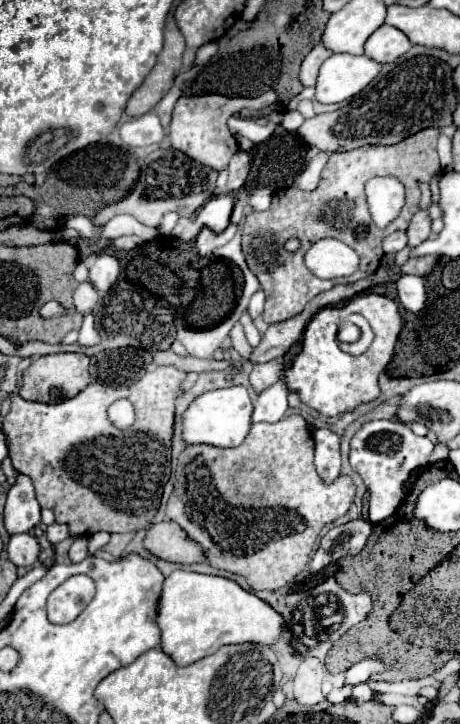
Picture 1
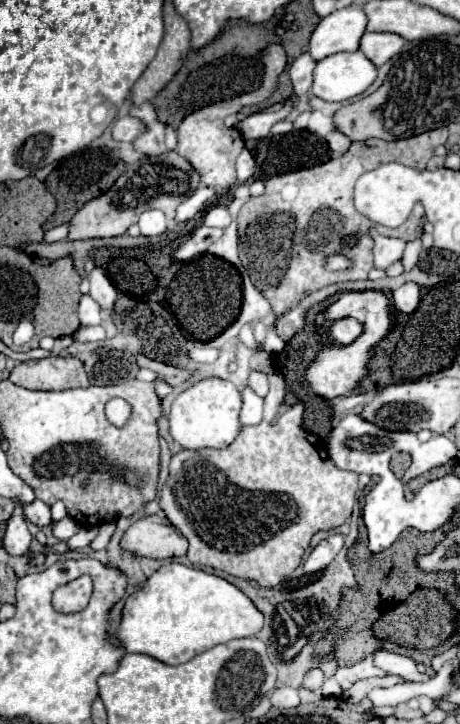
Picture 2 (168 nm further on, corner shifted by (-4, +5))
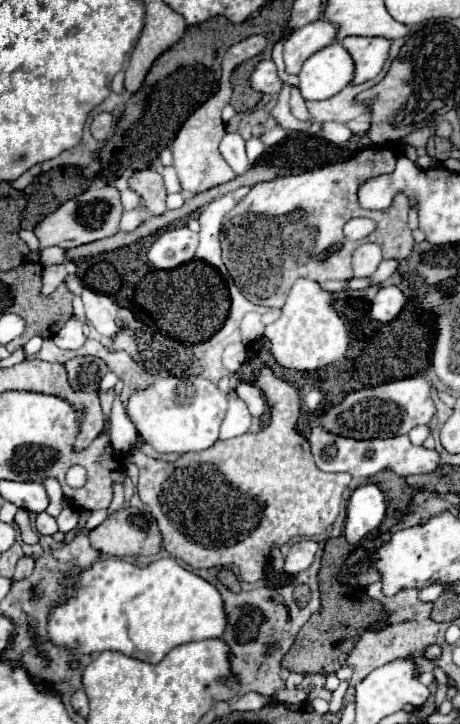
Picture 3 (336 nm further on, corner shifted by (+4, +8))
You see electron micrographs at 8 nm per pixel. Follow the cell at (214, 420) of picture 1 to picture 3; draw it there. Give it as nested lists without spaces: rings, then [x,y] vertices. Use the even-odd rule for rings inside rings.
[[[168,376],[168,378],[156,378],[144,390],[136,390],[128,398],[126,416],[132,420],[132,424],[136,426],[136,432],[144,438],[144,442],[148,442],[156,452],[160,452],[160,454],[186,454],[186,452],[206,450],[218,440],[218,430],[220,430],[220,424],[226,416],[226,410],[228,410],[228,398],[214,382],[210,382],[202,376],[186,376],[186,378]]]

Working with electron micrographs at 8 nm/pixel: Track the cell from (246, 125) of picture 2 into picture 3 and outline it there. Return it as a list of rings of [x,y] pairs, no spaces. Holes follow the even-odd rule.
[[[262,60],[254,72],[248,78],[252,90],[256,92],[266,92],[266,94],[278,94],[282,88],[282,80],[276,74],[276,66],[272,60]]]

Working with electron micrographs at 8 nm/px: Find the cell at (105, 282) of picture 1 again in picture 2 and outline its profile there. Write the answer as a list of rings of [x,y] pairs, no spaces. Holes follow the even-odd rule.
[[[94,267],[88,277],[90,277],[90,295],[100,303],[100,307],[112,309],[118,297],[118,289],[110,281],[108,271],[104,267]]]

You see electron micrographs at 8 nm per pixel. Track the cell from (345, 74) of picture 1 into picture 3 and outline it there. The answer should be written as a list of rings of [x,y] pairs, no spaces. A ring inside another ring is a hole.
[[[340,42],[314,52],[302,66],[298,80],[304,100],[326,100],[350,84],[354,60]]]

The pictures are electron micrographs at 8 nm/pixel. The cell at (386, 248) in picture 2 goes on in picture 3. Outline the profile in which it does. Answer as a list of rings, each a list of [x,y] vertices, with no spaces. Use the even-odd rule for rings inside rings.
[[[362,244],[354,250],[352,268],[354,278],[368,278],[374,274],[378,264],[382,262],[382,250],[378,244]]]

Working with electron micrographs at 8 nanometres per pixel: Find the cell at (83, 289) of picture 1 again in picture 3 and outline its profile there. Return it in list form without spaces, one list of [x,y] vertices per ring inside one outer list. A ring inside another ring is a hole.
[[[68,320],[64,324],[64,328],[54,336],[54,342],[58,348],[64,348],[64,350],[78,350],[84,342],[86,342],[86,336],[82,332],[82,322],[76,322],[76,320]]]

